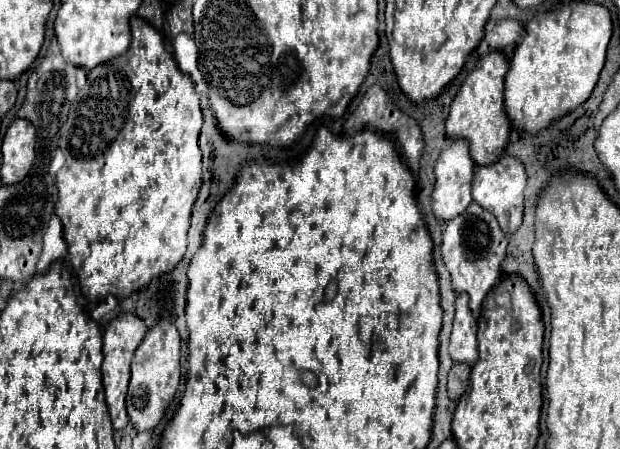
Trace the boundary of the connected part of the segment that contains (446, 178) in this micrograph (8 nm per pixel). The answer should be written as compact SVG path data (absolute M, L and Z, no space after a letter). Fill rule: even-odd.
M453 140L441 154L435 164L435 188L433 188L433 216L441 222L447 222L467 210L471 204L471 180L473 180L475 164L469 156L467 140Z

